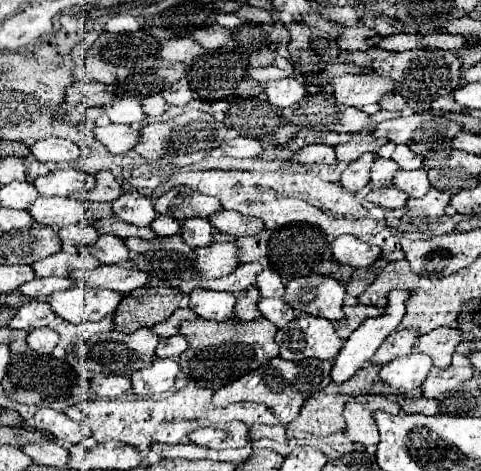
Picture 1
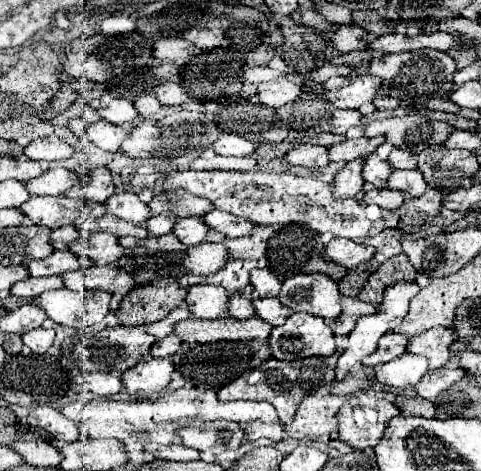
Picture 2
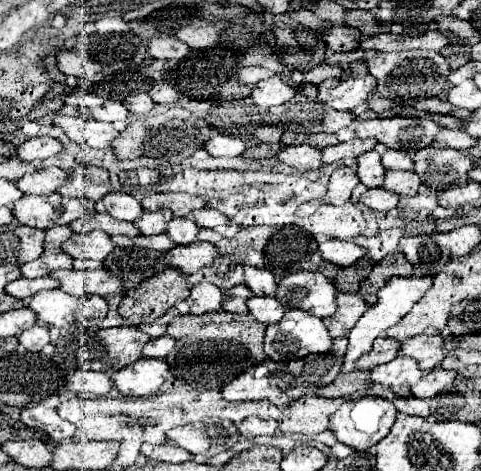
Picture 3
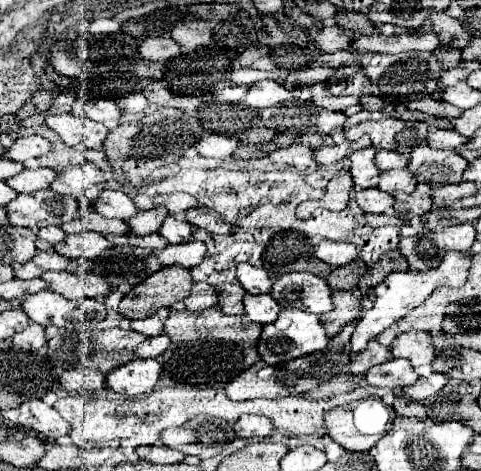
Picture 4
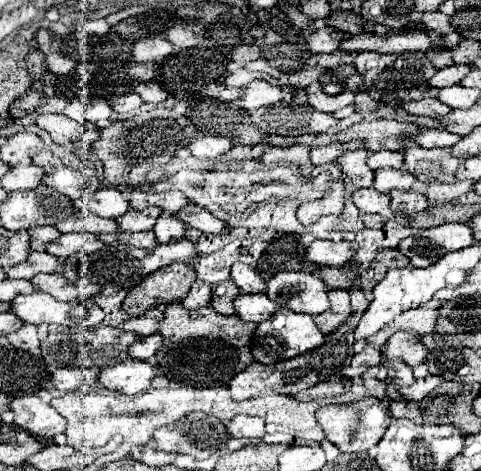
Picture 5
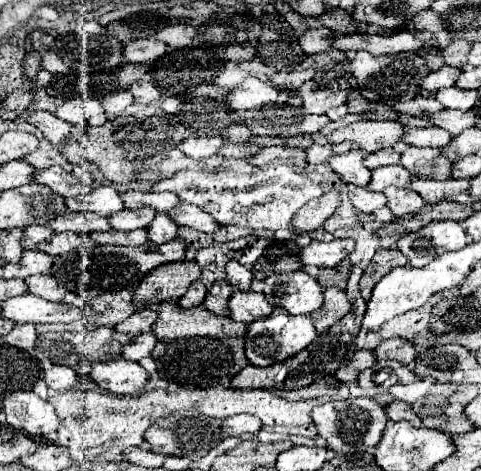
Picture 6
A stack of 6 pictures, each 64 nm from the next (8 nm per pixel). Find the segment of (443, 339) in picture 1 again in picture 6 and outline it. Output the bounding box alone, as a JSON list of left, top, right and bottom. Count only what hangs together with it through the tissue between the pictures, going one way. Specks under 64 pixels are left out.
[374,338,416,366]

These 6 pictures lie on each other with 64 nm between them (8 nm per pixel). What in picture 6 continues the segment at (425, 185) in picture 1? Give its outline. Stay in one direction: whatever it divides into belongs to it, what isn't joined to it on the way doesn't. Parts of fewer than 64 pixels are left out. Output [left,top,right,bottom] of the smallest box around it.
[368,166,410,192]

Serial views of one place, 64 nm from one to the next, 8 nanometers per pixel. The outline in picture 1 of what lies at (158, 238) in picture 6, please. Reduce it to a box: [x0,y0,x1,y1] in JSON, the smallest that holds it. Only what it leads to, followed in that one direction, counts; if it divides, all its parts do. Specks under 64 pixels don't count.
[178,218,214,248]

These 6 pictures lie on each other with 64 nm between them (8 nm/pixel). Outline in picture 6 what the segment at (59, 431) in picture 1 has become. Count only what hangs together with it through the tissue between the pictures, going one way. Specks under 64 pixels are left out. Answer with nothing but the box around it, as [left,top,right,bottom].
[2,390,60,436]

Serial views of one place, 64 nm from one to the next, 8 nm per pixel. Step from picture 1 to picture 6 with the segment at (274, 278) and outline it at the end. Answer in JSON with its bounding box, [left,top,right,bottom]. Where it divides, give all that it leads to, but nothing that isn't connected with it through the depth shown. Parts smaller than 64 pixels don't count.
[226,262,254,290]

